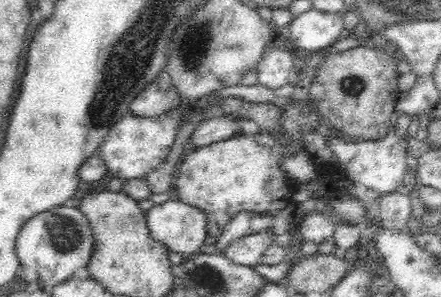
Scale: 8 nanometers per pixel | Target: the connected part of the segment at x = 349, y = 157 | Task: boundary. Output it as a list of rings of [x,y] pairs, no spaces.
[[[395,127],[378,140],[334,139],[332,135],[325,137],[325,144],[338,164],[344,165],[343,173],[348,175],[355,184],[362,184],[381,195],[402,190],[404,173],[411,164],[405,146],[400,141]]]

